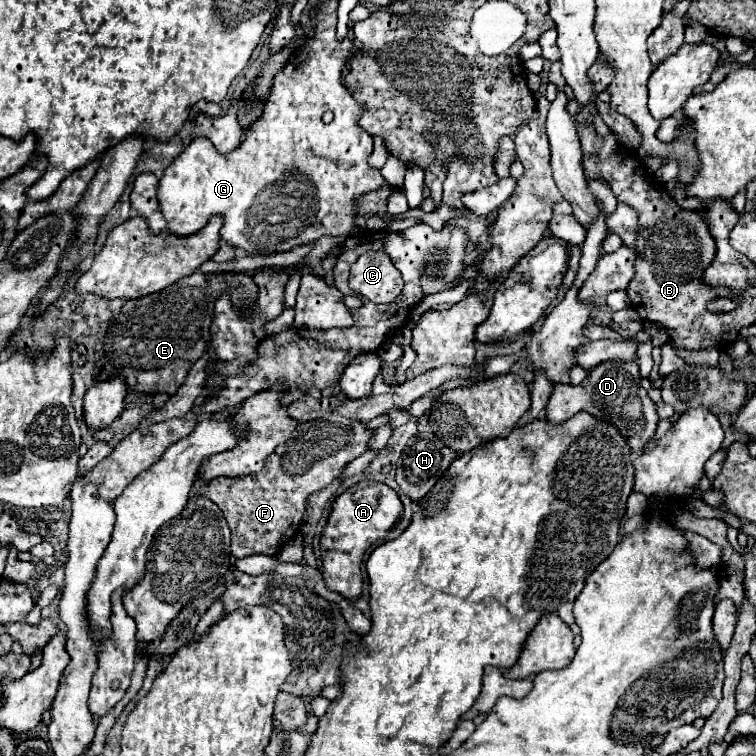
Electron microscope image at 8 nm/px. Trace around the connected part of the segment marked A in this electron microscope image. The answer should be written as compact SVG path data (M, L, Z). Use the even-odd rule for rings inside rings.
M360 482L342 492L332 504L332 514L320 536L322 550L322 576L330 590L340 592L348 600L358 600L362 594L362 560L366 548L386 538L388 530L394 528L402 514L402 502L390 486L382 482Z

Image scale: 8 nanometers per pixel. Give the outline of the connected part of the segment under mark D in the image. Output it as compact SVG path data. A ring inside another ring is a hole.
M602 362L598 366L594 366L592 370L588 370L588 376L582 384L578 386L570 386L570 384L556 384L552 388L552 396L546 404L546 418L554 424L560 424L568 418L572 418L576 412L586 410L592 412L594 416L600 416L612 424L616 424L616 428L620 428L620 432L624 432L624 436L628 436L628 444L632 448L632 452L642 452L646 442L654 436L656 424L658 424L658 414L656 414L656 404L650 400L648 392L642 388L642 376L640 376L640 368L638 362Z

